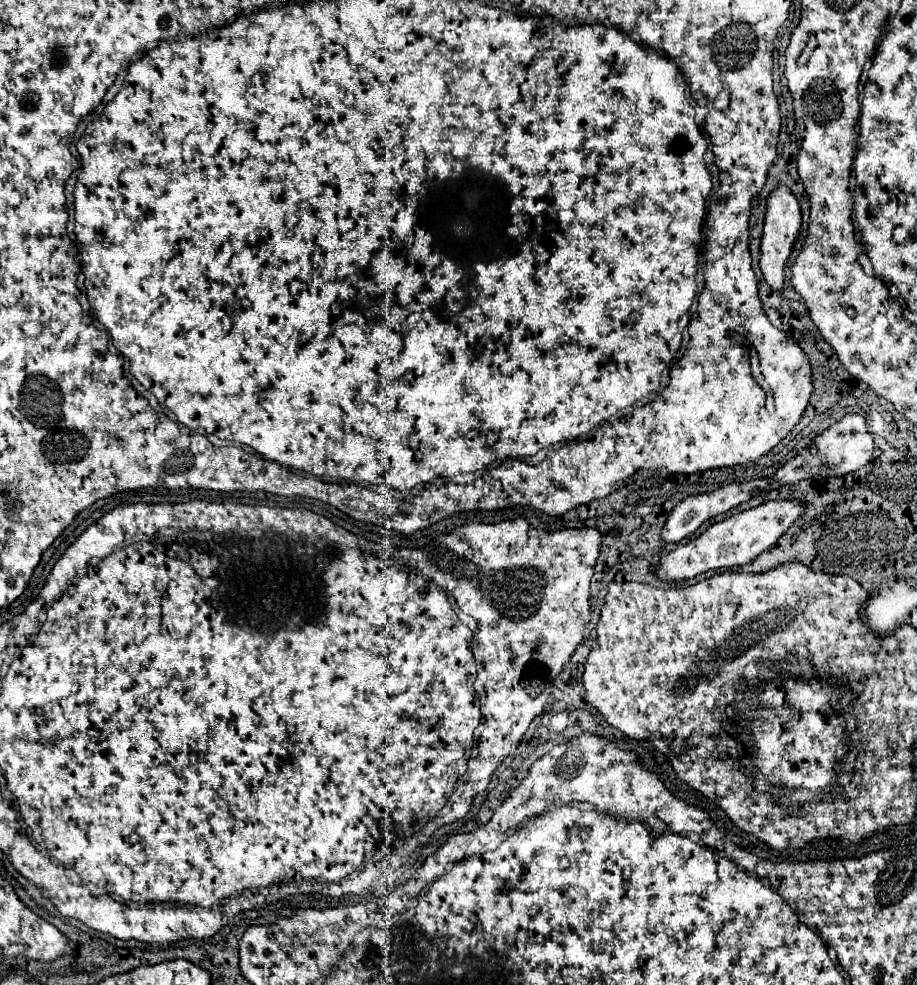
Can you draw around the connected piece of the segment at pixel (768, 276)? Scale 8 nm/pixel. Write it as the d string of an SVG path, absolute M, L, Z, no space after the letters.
M778 186L770 196L768 196L768 210L766 210L766 220L764 220L764 234L762 234L762 256L760 256L760 270L764 274L764 280L768 286L776 292L784 290L784 264L794 248L794 242L800 234L802 218L800 218L800 204L794 198L794 194L786 186Z

